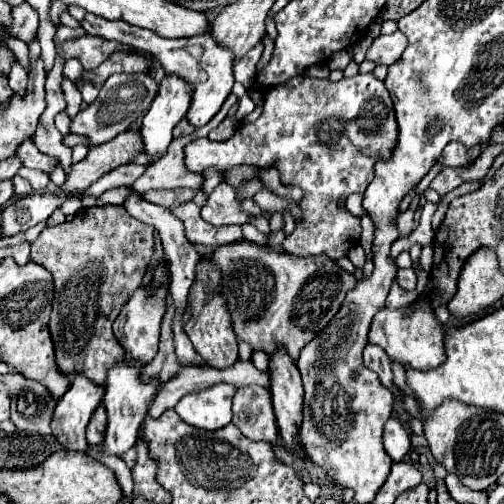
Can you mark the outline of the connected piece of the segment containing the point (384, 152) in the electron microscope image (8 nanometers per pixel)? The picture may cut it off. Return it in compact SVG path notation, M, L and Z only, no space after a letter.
M373 73L355 75L351 79L341 79L337 83L329 79L311 79L311 77L293 77L285 85L271 87L265 93L265 111L253 123L243 123L225 141L211 141L207 137L195 139L185 147L185 167L189 171L203 173L205 169L217 167L219 171L237 167L237 165L257 165L263 169L275 167L281 175L283 185L297 185L303 189L303 199L299 201L301 217L295 221L295 231L285 237L283 249L299 255L317 255L325 253L331 259L347 257L349 249L359 243L361 237L361 219L351 215L347 207L339 201L347 199L353 193L363 193L373 179L373 167L379 159L389 159L397 143L397 119L393 113L391 97L383 81Z

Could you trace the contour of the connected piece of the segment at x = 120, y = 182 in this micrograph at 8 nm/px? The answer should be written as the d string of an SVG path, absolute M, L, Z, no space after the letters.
M131 163L121 165L121 167L113 169L113 171L109 171L107 175L103 175L97 183L93 183L91 189L85 191L85 195L97 197L97 195L109 191L111 187L131 187L133 181L137 177L141 177L143 173L145 173L145 167L143 165L131 165Z

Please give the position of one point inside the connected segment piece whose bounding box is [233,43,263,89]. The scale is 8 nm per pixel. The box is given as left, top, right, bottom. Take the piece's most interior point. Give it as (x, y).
(244, 71)

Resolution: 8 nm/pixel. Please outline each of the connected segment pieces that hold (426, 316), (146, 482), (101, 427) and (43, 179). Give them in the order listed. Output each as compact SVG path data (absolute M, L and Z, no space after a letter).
M417 299L415 303L411 303L403 309L389 309L383 305L379 309L379 313L373 317L367 339L369 339L369 343L383 347L391 359L395 359L399 363L407 363L419 371L429 371L445 361L443 325L437 321L429 303L421 301L421 299Z
M137 441L137 465L133 465L133 493L135 497L143 497L151 503L165 503L169 501L169 493L157 483L155 471L157 471L157 461L151 461L149 457L149 447L145 441Z
M99 405L93 413L93 417L89 419L89 425L87 425L87 441L91 445L99 445L103 441L103 433L105 433L105 419L107 419L107 413L105 413L105 407Z
M21 167L21 169L19 169L19 175L21 175L25 181L31 183L33 191L41 191L41 189L47 187L47 183L49 183L49 175L43 173L43 171L39 171L39 169L27 169L27 167Z

